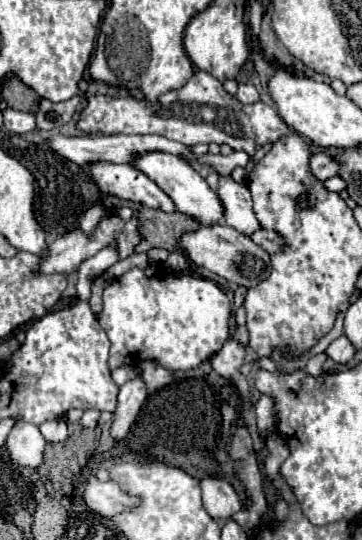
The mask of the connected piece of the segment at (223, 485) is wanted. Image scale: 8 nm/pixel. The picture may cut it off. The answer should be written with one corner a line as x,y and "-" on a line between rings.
206,475
200,481
202,487
202,503
210,517
214,519
230,519
236,511
240,511
242,503
234,491
234,487
220,475

